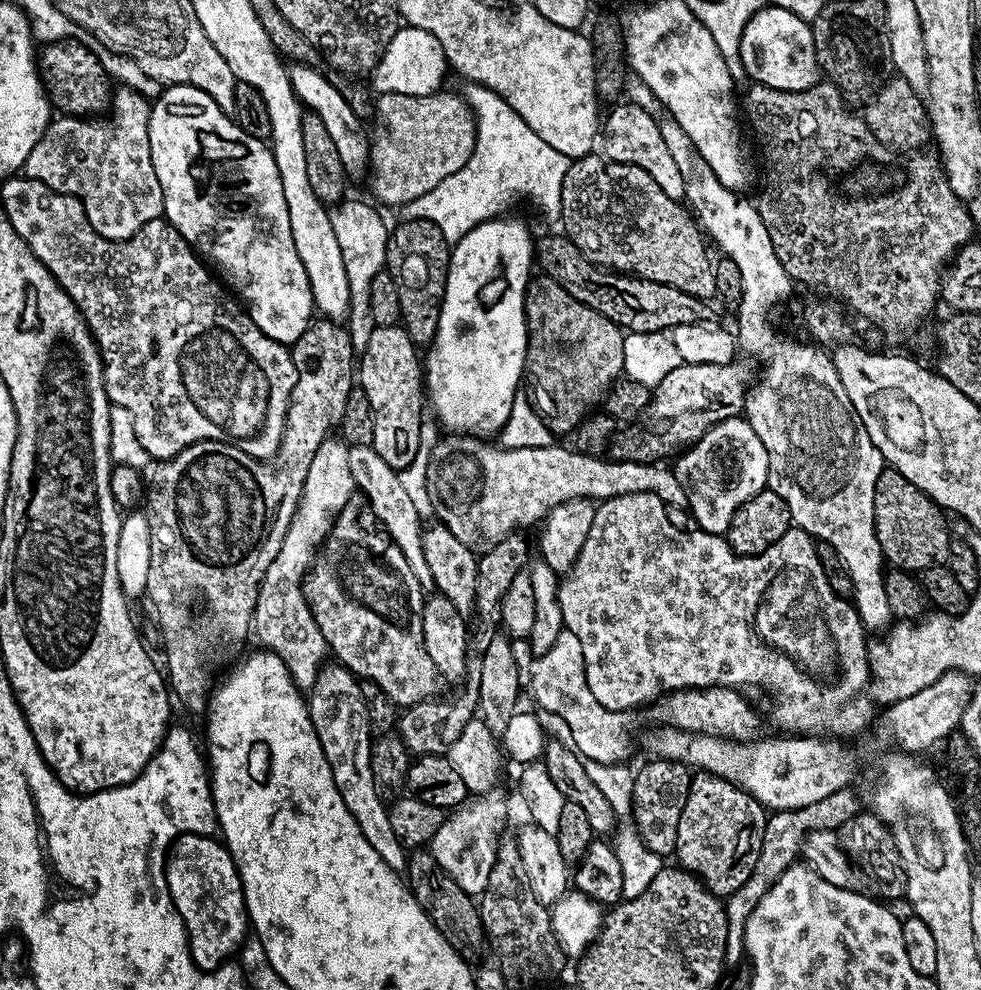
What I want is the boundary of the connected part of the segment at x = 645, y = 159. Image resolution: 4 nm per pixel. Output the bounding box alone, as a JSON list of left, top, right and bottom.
[598,104,684,200]

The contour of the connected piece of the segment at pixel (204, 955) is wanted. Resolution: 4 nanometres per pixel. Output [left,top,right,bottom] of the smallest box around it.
[165,832,248,972]

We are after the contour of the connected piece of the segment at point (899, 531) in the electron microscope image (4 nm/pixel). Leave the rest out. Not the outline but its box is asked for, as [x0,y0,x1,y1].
[874,470,950,570]

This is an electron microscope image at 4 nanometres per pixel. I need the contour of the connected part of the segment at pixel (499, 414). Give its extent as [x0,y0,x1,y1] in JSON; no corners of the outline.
[422,218,534,438]

